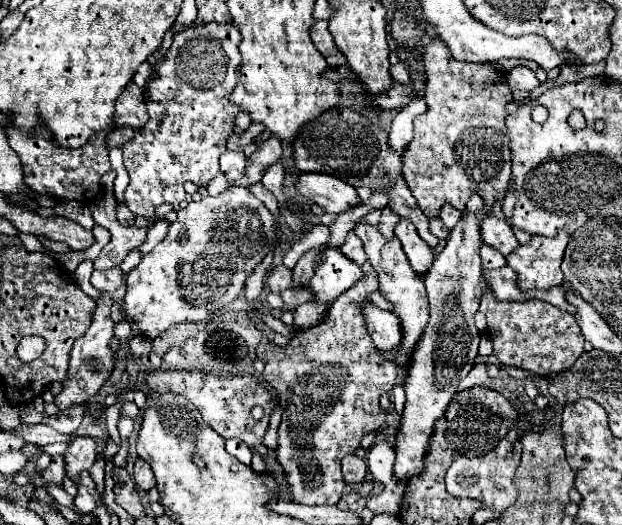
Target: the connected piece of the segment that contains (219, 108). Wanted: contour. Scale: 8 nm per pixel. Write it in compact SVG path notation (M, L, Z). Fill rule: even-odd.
M200 24L190 26L174 36L172 46L155 67L150 86L147 86L147 111L150 120L136 130L134 138L122 146L124 166L130 174L130 184L126 188L126 206L136 214L150 218L160 204L178 206L186 192L184 184L194 182L196 186L208 186L208 182L218 174L218 158L226 152L226 140L234 134L234 120L238 108L232 104L230 94L236 86L238 64L240 64L240 30L234 24Z

